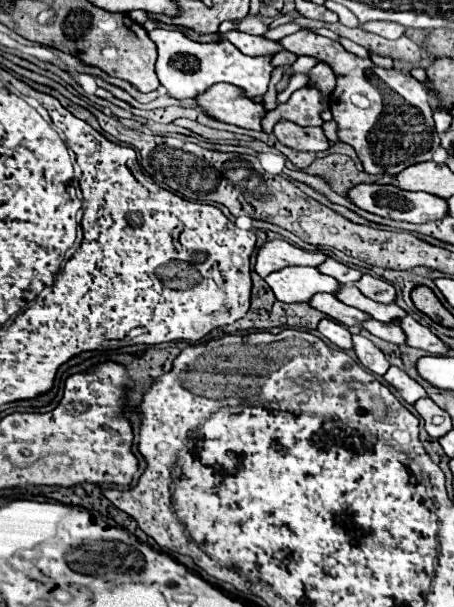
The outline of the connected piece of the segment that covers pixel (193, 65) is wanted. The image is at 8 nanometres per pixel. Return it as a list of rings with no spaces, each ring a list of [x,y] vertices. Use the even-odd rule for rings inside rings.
[[[157,28],[149,32],[149,36],[159,52],[157,58],[159,82],[171,96],[179,100],[193,98],[217,82],[227,82],[237,86],[239,90],[243,90],[247,98],[257,98],[267,92],[271,74],[275,70],[275,66],[271,64],[273,56],[245,56],[229,42],[219,40],[213,44],[201,44],[189,40],[185,34],[177,30],[167,30],[167,28]]]

